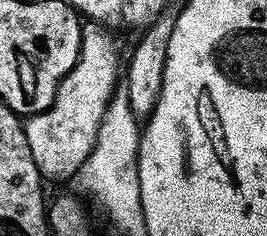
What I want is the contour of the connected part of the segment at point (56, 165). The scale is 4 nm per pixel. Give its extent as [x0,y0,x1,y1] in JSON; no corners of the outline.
[25,22,120,181]

